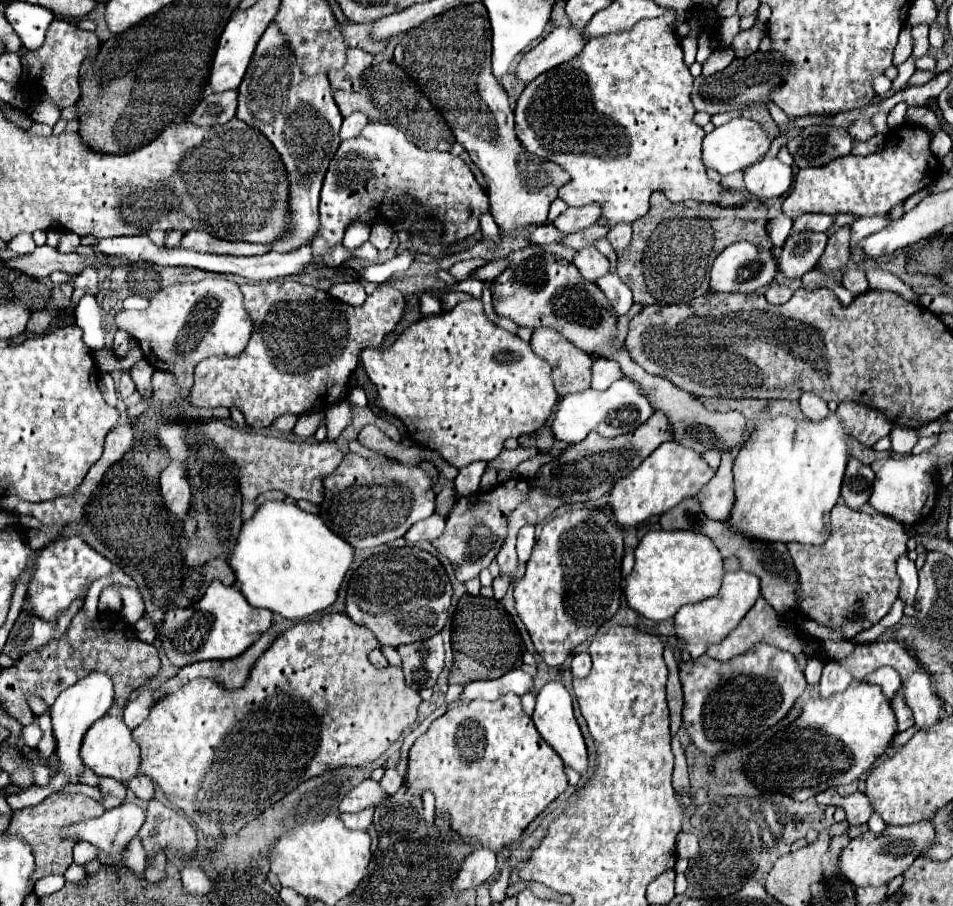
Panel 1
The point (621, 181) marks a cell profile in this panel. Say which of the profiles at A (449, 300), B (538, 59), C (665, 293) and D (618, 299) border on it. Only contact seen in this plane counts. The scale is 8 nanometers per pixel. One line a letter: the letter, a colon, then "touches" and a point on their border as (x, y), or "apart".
A: apart
B: touches (559, 64)
C: touches (684, 201)
D: apart

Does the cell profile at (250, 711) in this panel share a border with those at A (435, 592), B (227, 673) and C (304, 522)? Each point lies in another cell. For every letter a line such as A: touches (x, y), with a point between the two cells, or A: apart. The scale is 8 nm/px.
A: touches (364, 626)
B: touches (220, 684)
C: touches (301, 620)

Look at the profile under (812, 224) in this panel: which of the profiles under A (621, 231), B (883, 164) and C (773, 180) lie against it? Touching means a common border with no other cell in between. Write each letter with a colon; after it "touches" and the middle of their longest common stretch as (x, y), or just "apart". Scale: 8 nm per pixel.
A: apart
B: touches (815, 212)
C: apart

